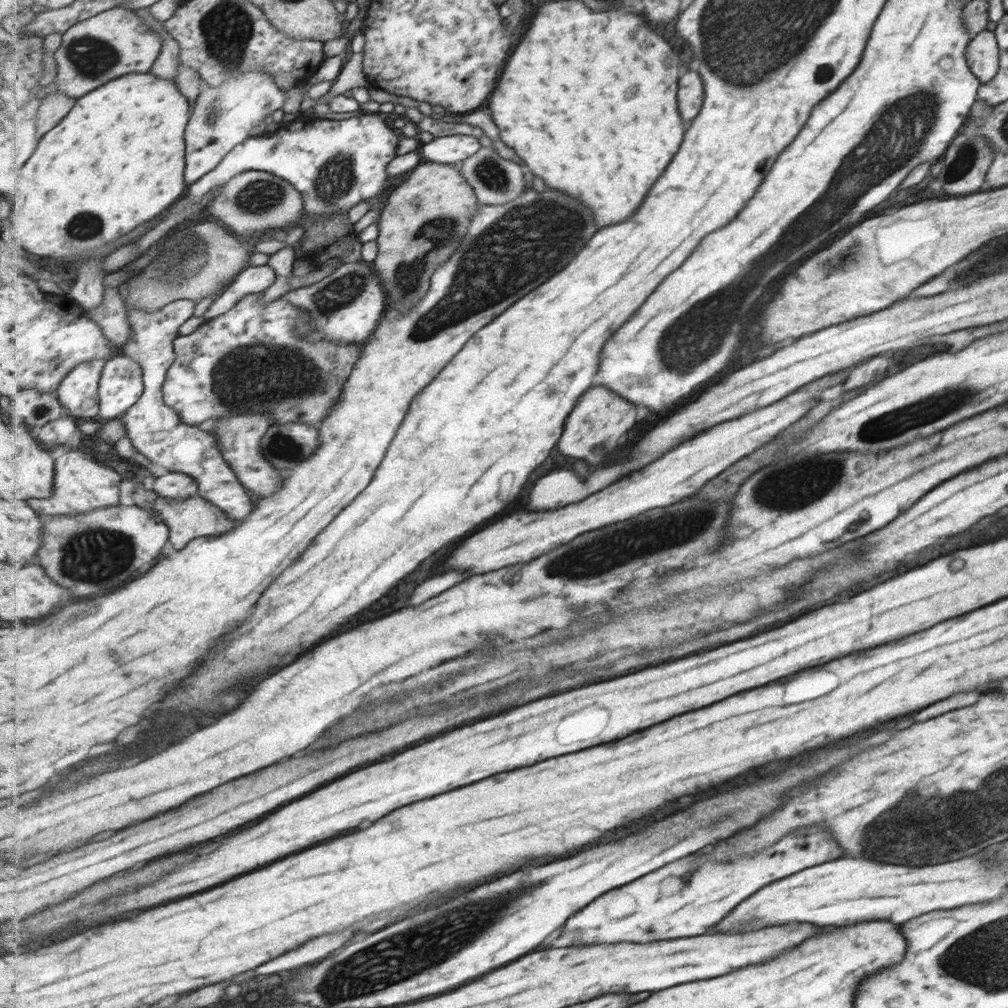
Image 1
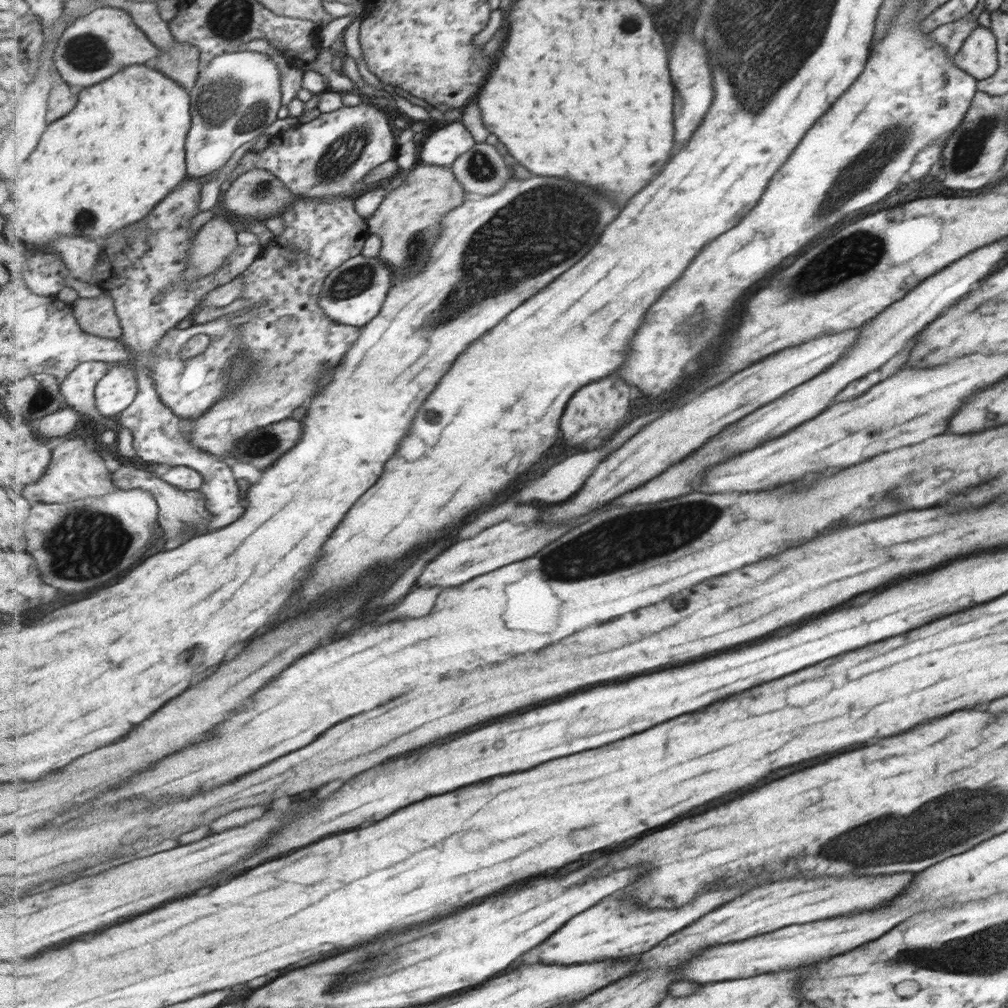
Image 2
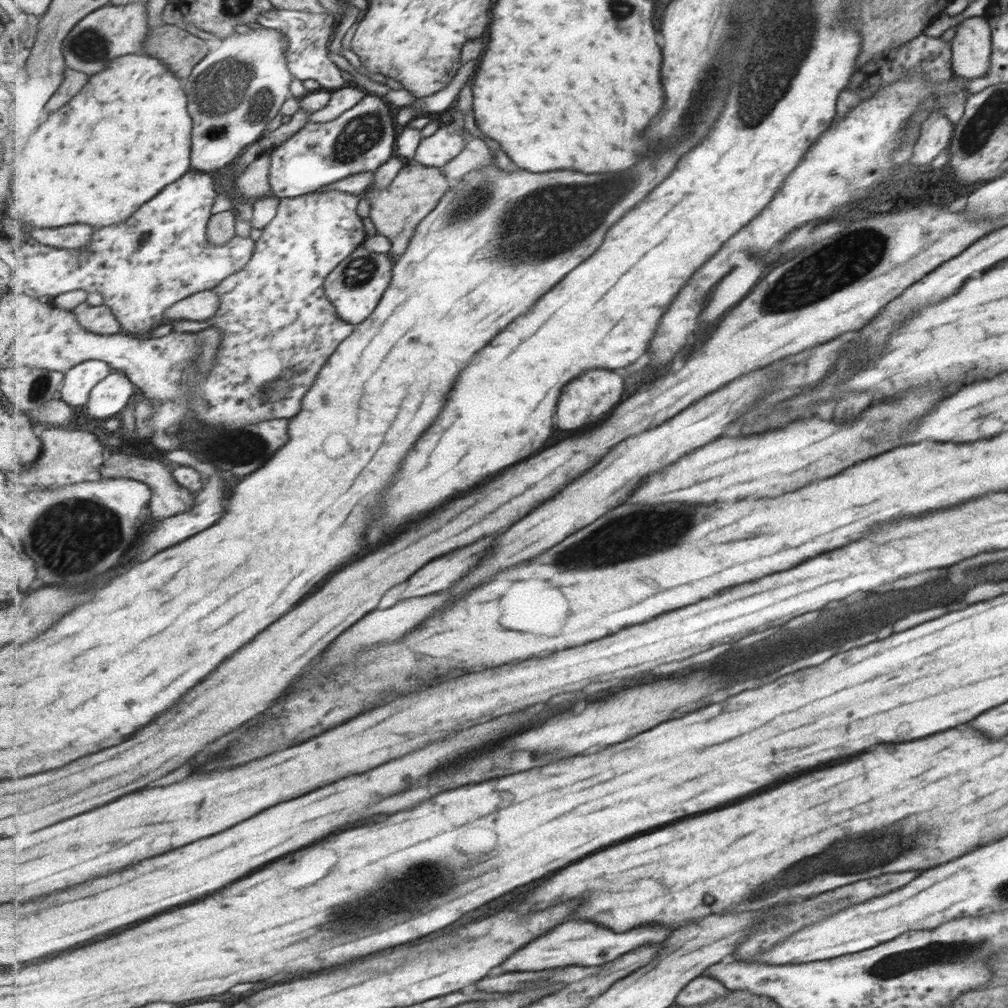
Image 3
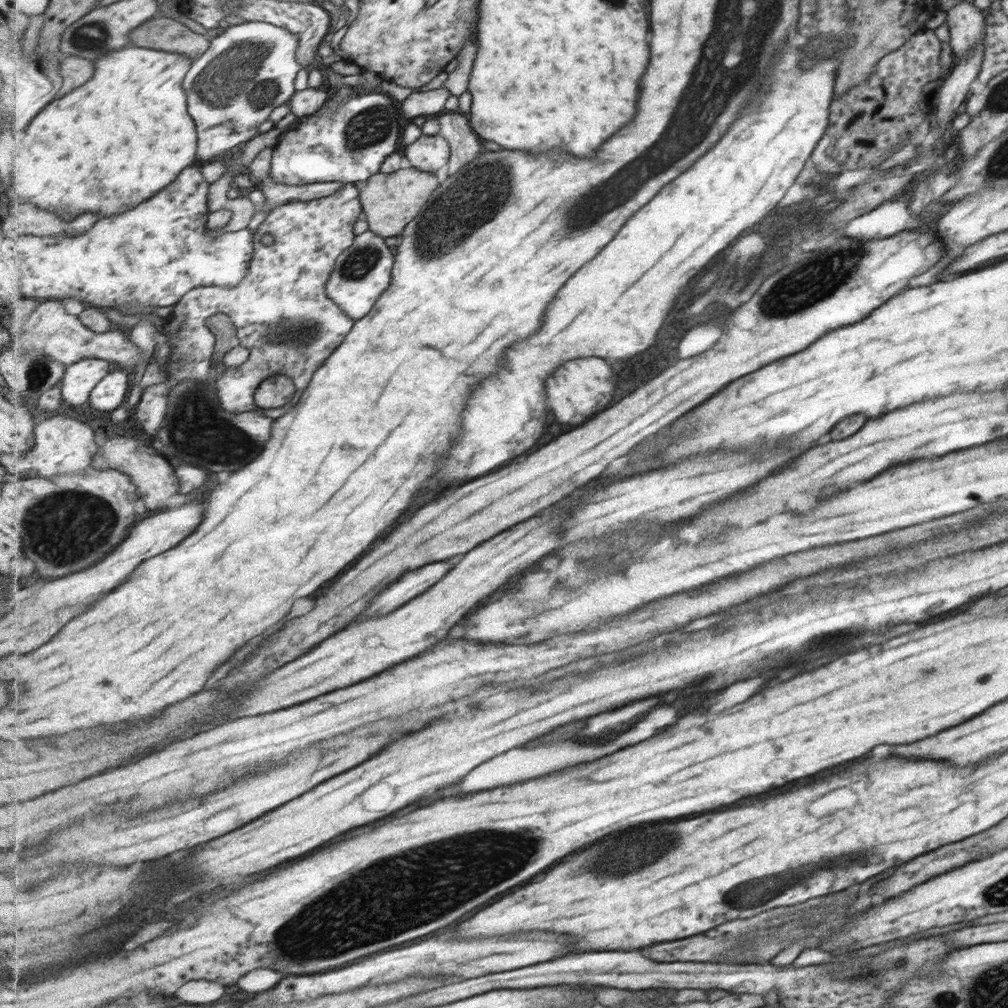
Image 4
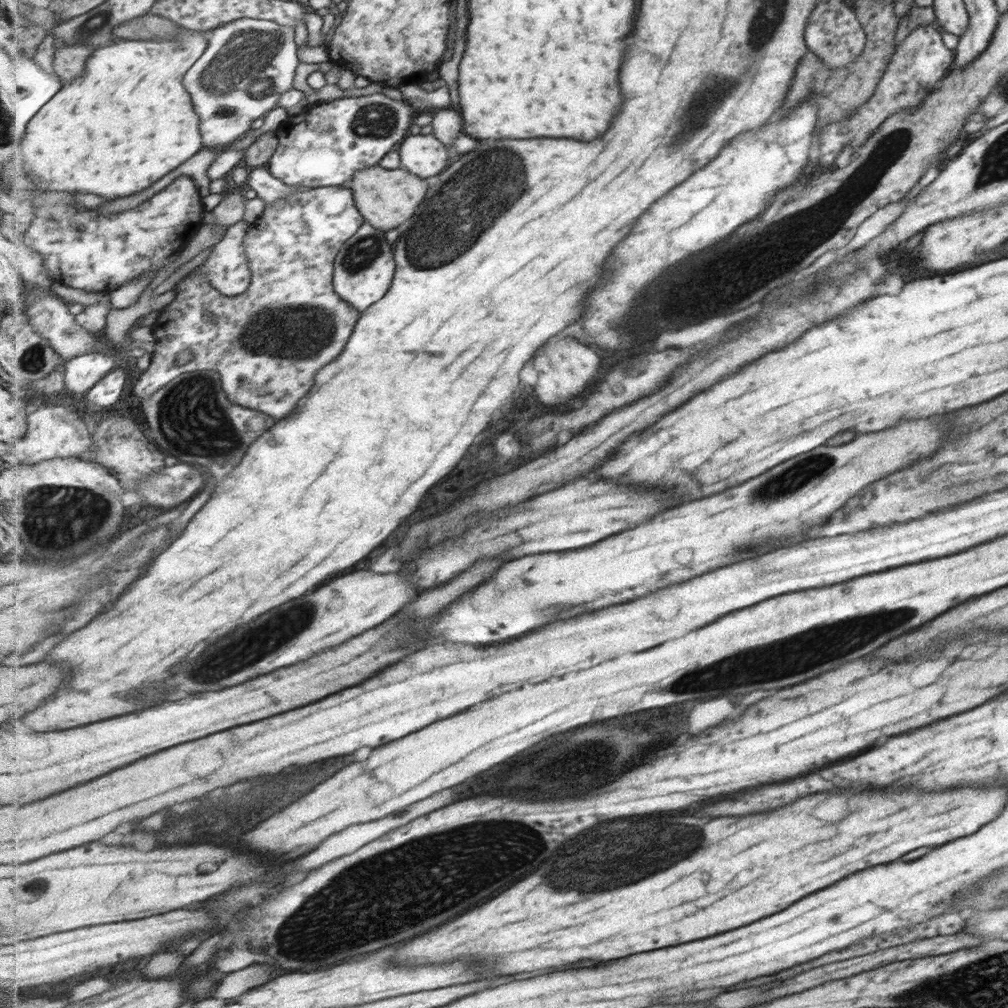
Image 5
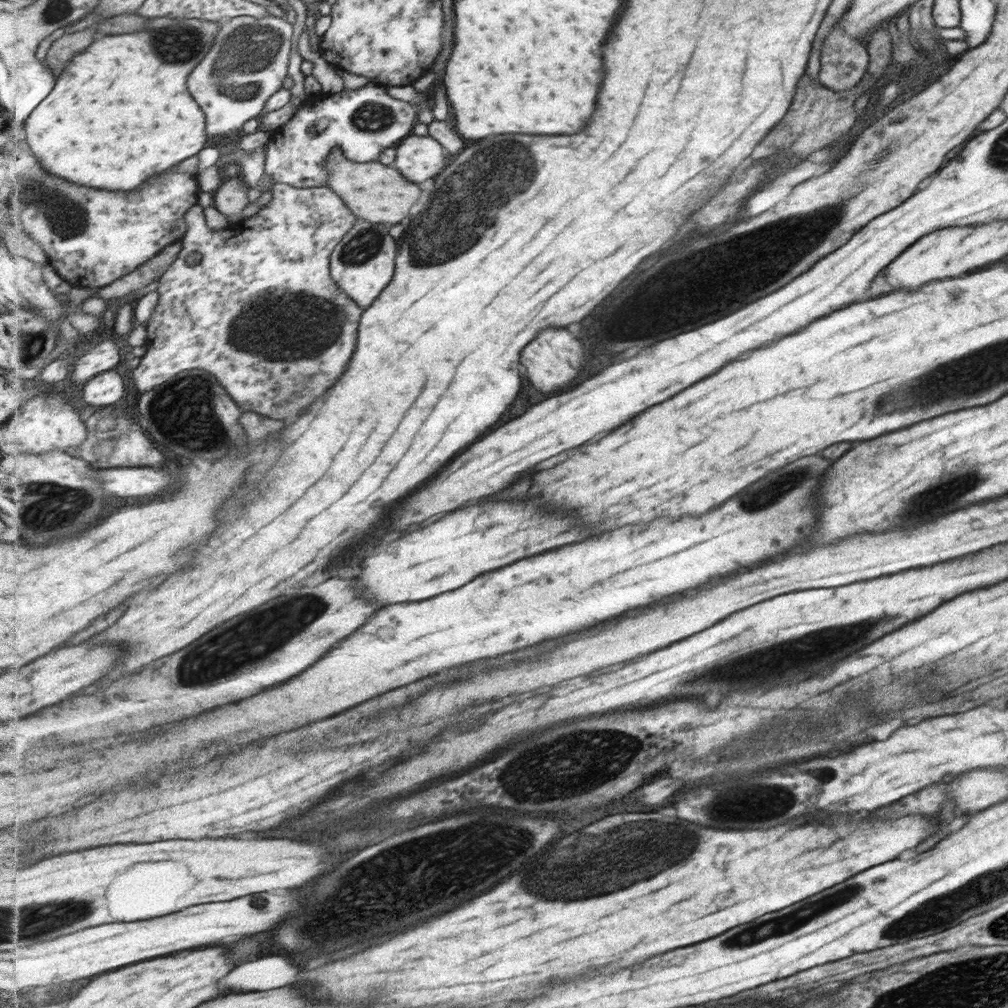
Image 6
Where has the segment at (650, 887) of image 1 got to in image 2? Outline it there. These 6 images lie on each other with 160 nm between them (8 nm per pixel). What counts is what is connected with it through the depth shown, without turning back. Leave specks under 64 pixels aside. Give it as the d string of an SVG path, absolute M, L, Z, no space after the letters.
M735 884L731 888L721 888L721 890L711 890L705 892L703 896L697 896L691 904L685 904L675 910L649 910L641 908L629 900L621 900L617 896L609 896L595 908L589 908L587 912L575 916L575 920L569 920L567 926L563 926L547 944L539 946L539 952L531 950L527 956L523 956L523 962L535 964L581 964L581 962L601 962L607 958L623 958L631 954L643 954L655 948L659 942L667 940L671 934L677 930L689 926L703 914L711 912L713 908L729 902L731 898L739 896L745 892L747 884Z

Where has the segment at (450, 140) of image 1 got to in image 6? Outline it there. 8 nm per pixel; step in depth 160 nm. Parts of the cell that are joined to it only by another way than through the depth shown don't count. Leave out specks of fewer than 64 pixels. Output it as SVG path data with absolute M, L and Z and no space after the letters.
M411 135L396 146L394 167L411 182L425 182L435 178L447 166L447 148L431 135Z

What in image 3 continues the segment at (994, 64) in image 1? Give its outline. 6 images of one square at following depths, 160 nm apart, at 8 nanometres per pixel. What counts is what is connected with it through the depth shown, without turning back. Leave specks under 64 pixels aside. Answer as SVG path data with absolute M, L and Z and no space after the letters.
M968 17L957 23L950 43L950 65L955 77L981 78L991 56L990 28L982 17Z

